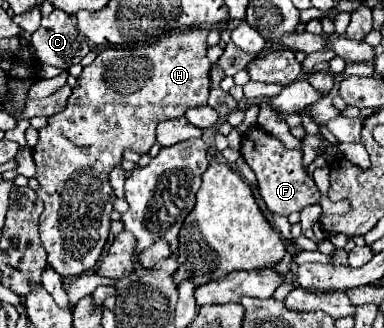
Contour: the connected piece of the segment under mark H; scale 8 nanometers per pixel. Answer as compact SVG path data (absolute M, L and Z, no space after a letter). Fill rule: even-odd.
M189 28L165 36L149 46L121 46L107 48L97 54L91 66L85 66L77 78L77 86L69 96L65 110L49 118L49 126L39 130L39 142L33 148L33 158L37 164L37 196L43 200L45 210L41 214L39 234L41 244L47 250L47 264L63 278L79 276L91 272L103 252L109 238L109 224L113 212L115 192L107 180L113 164L121 164L123 150L133 148L135 152L149 152L155 144L155 128L161 120L181 118L185 108L195 108L207 104L209 96L209 70L211 62L207 58L207 34L205 28Z

